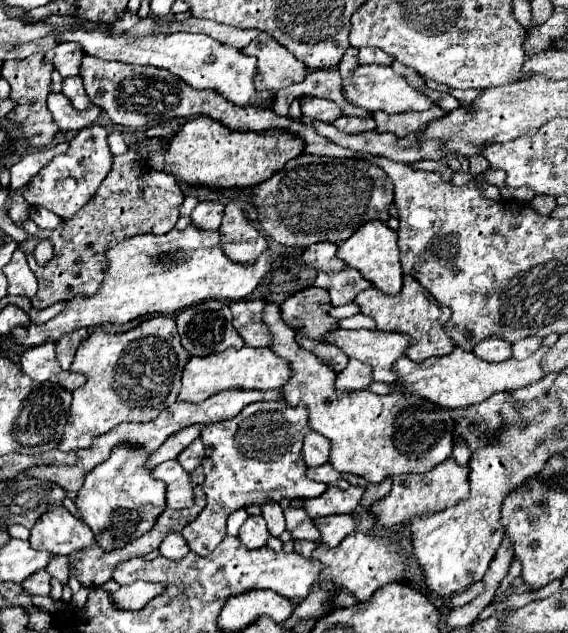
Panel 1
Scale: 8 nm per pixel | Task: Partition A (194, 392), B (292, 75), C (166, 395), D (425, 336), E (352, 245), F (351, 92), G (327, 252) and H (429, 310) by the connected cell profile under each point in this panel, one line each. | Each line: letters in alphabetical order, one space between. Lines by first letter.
A
B
C
D H
E
F
G

